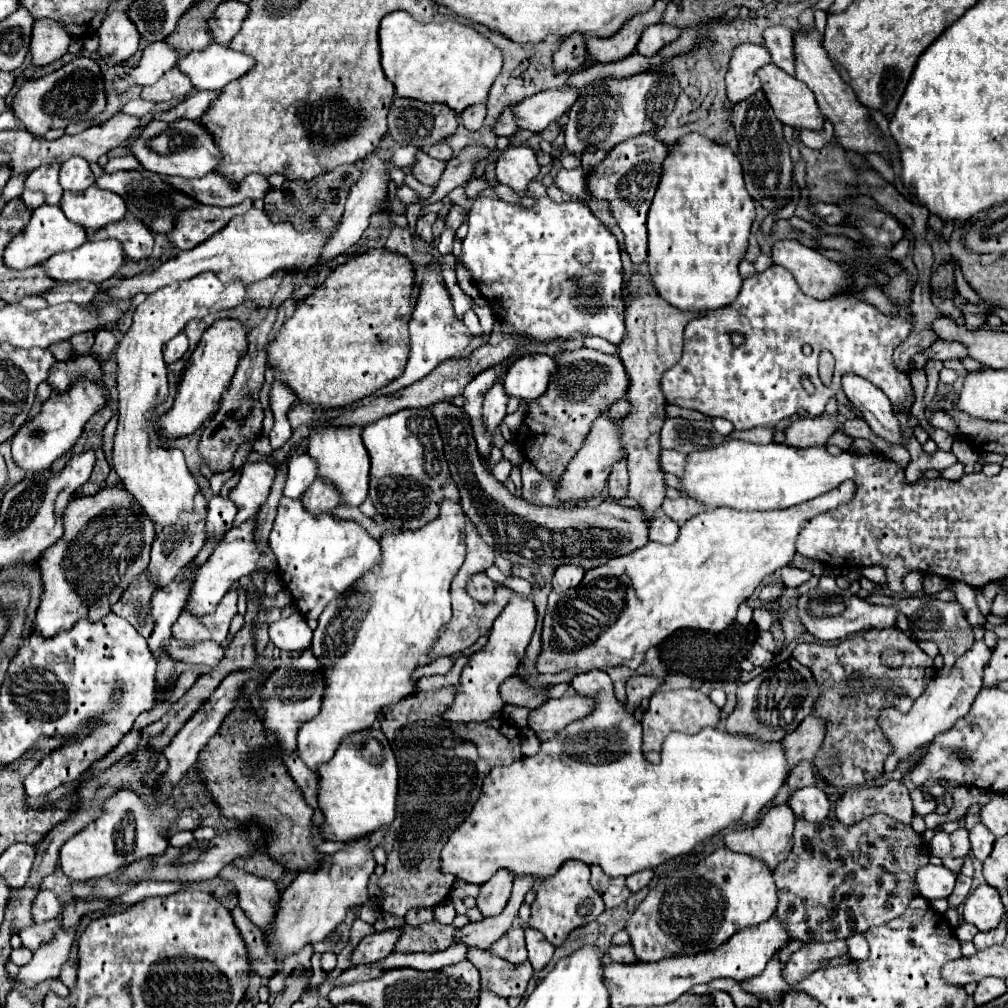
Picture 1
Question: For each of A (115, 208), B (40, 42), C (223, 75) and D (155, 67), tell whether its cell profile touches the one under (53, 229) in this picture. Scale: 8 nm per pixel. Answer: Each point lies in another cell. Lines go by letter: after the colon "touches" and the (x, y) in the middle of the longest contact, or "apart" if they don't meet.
A: touches (71, 220)
B: apart
C: apart
D: apart

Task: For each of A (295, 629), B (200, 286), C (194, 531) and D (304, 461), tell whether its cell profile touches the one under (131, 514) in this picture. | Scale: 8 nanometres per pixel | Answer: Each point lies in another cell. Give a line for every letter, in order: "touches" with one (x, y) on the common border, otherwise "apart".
A: apart
B: touches (138, 502)
C: touches (150, 552)
D: apart

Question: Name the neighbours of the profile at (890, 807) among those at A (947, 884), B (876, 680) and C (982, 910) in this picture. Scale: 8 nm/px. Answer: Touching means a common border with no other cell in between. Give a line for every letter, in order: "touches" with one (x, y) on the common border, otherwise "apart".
A: apart
B: touches (860, 786)
C: apart

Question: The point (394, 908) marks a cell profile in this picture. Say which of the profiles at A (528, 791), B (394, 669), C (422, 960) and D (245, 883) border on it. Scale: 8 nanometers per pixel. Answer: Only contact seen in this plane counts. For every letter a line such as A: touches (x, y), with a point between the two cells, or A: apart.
A: touches (469, 814)
B: touches (395, 702)
C: apart
D: apart

